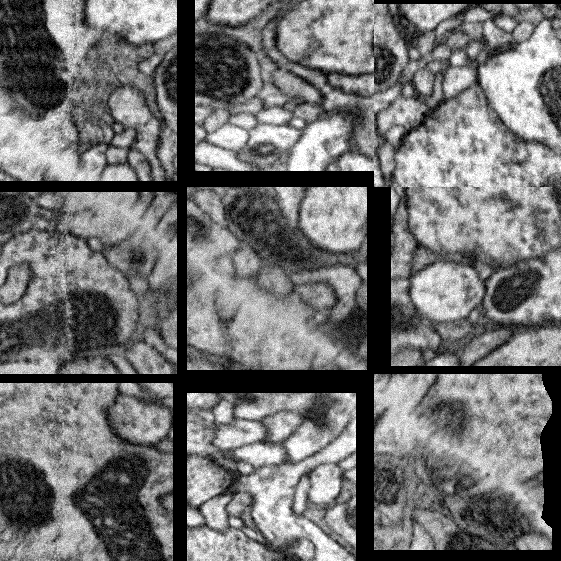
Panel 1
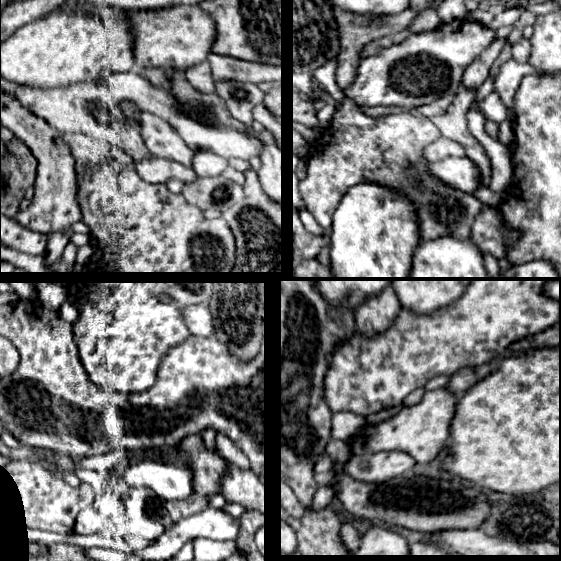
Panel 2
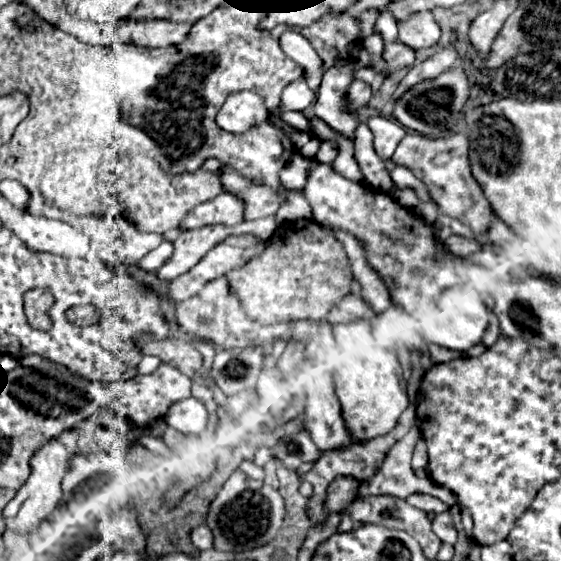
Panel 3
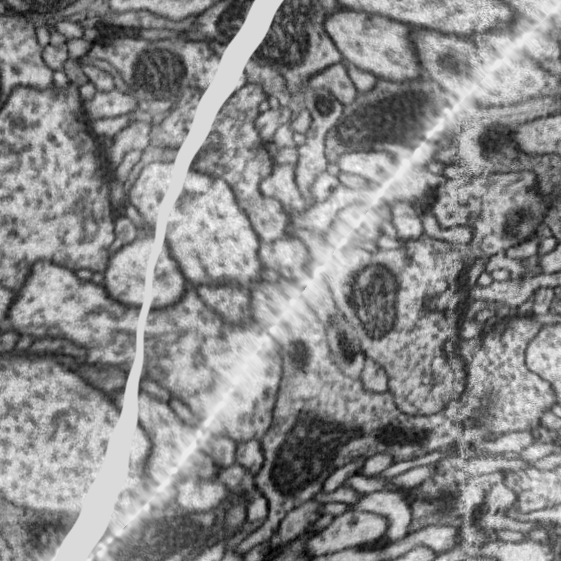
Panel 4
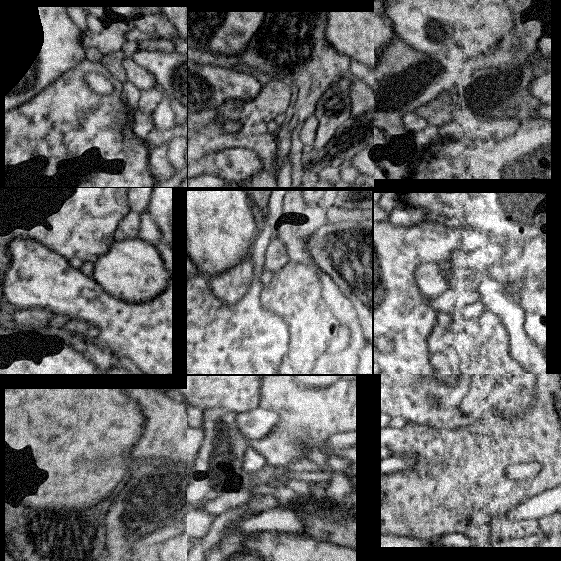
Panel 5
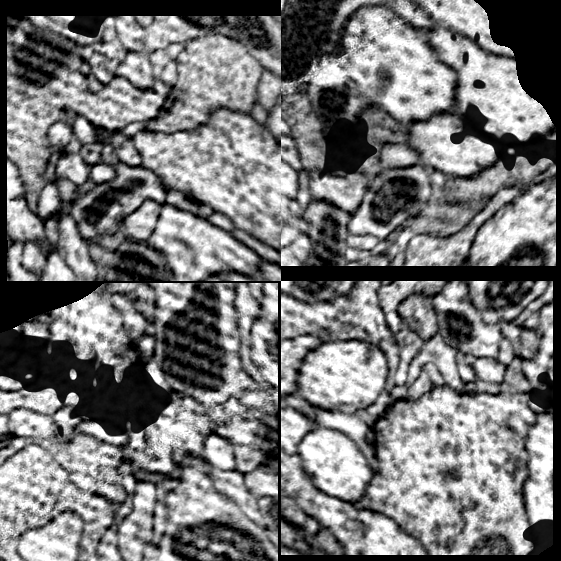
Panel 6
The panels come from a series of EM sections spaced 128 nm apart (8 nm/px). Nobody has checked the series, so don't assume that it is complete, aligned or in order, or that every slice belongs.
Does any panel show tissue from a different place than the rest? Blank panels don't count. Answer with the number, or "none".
none

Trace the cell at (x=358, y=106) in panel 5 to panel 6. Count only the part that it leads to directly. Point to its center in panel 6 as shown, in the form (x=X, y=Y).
(x=345, y=194)

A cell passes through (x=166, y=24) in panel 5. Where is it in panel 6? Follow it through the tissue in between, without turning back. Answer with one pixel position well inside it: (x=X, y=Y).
(x=529, y=344)

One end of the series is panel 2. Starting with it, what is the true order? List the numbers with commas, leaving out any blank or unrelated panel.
2, 4, 5, 6, 3, 1

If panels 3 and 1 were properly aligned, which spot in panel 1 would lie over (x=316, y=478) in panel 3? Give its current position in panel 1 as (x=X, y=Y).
(x=301, y=114)

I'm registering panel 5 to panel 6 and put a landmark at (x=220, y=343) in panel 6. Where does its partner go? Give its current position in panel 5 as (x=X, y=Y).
(x=532, y=152)

